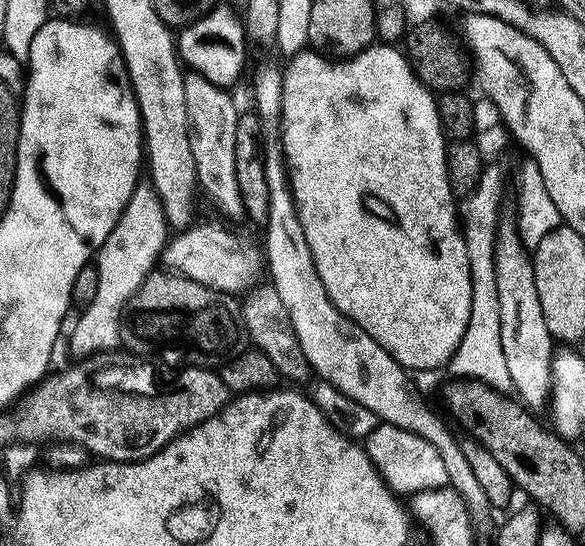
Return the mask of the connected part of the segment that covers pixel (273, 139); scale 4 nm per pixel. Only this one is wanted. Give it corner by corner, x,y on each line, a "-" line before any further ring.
273,65
263,66
255,77
255,112
260,119
261,133
265,141
267,163
267,187
270,188
271,203
265,224
267,237
265,249
272,278
271,284
287,307
292,326
299,339
301,356
307,359
309,369
317,373
318,380
331,383
333,387
355,399
368,411
374,412
381,423
394,425
427,439
447,466
449,485
462,497
470,514
490,512
491,504
487,491
471,472
471,463
463,455
461,441
445,426
444,421
429,410
420,395
409,382
410,374
384,349
363,327
349,317
343,316
327,295
326,287
315,267
314,255
303,231
301,216
294,203
289,186
288,166
285,163
285,148
282,146
282,111
284,72

